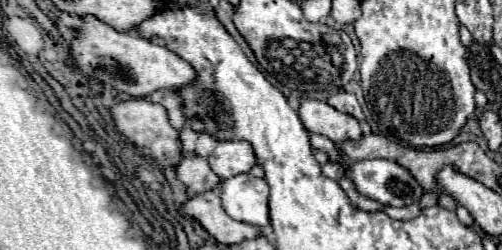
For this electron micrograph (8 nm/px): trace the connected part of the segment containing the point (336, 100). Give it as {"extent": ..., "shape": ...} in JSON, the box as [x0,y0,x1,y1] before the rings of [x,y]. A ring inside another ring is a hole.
{"extent":[329,90,371,134],"shape":[[[339,90],[339,92],[335,92],[335,94],[331,94],[331,96],[329,96],[329,104],[331,104],[333,108],[337,108],[339,112],[345,112],[345,114],[355,116],[355,118],[359,120],[359,124],[361,124],[361,128],[363,128],[363,132],[365,132],[365,134],[369,134],[369,132],[371,132],[369,124],[365,122],[363,110],[361,110],[361,106],[359,106],[359,102],[357,102],[355,94],[349,94],[349,92],[345,92],[345,90]]]}

